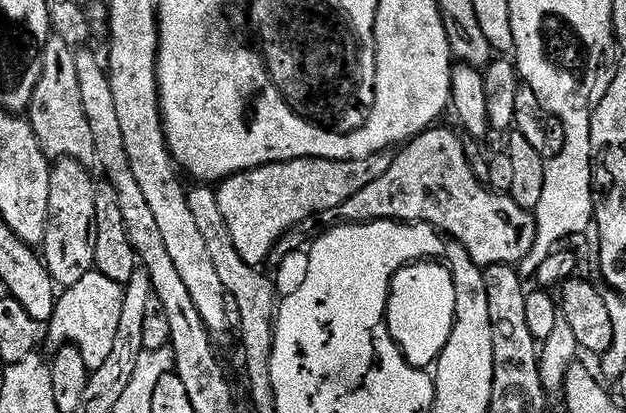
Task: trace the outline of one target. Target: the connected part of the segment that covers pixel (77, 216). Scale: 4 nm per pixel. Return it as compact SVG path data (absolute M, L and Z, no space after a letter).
M72 159L58 160L51 168L51 184L49 185L49 217L47 218L47 232L41 244L41 258L47 264L47 272L51 274L52 280L60 288L66 289L77 285L77 281L81 281L81 277L85 277L85 273L95 270L95 214L93 213L93 201L95 200L96 180L91 180L91 175L84 164L73 161Z

